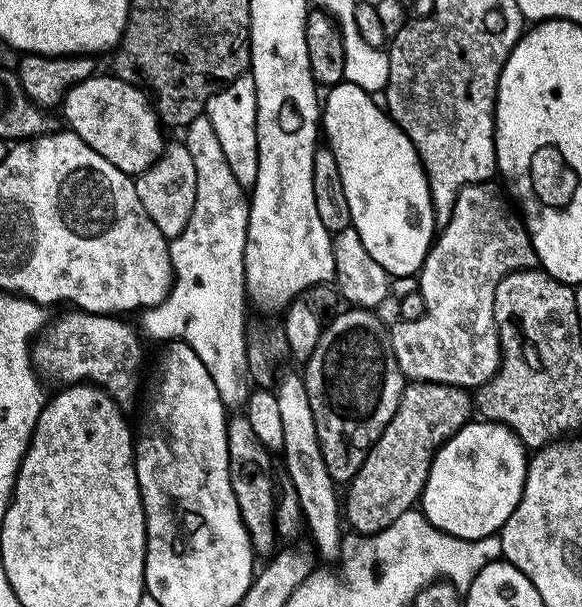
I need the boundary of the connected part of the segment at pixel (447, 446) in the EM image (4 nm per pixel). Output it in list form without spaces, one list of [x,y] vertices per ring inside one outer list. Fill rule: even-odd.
[[[469,421],[436,450],[419,510],[438,530],[463,539],[495,535],[514,513],[528,476],[530,455],[520,438],[501,423]]]

